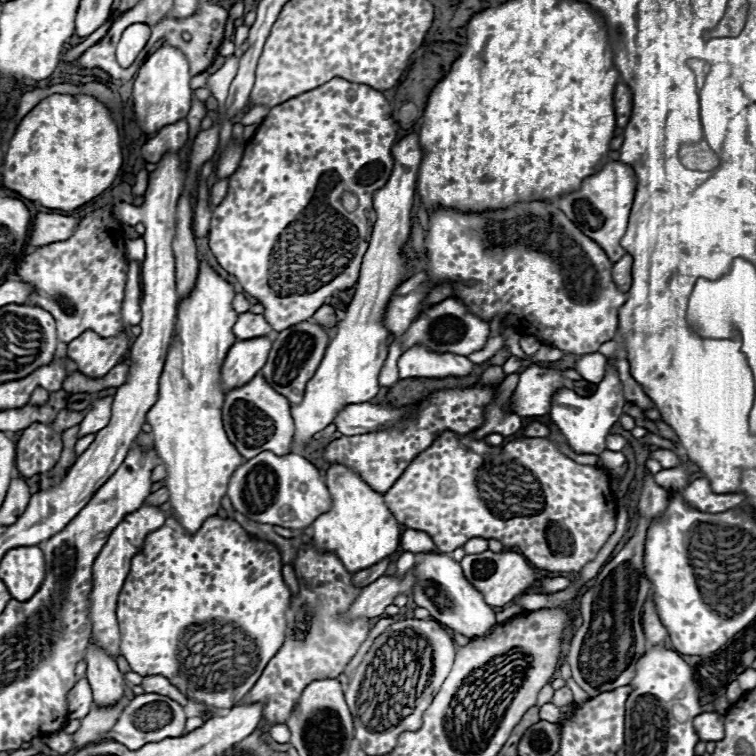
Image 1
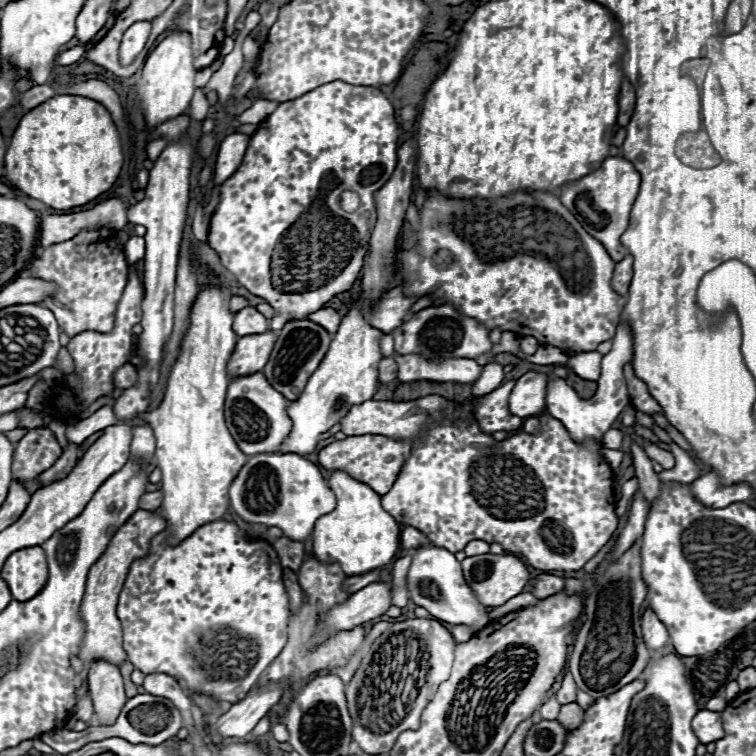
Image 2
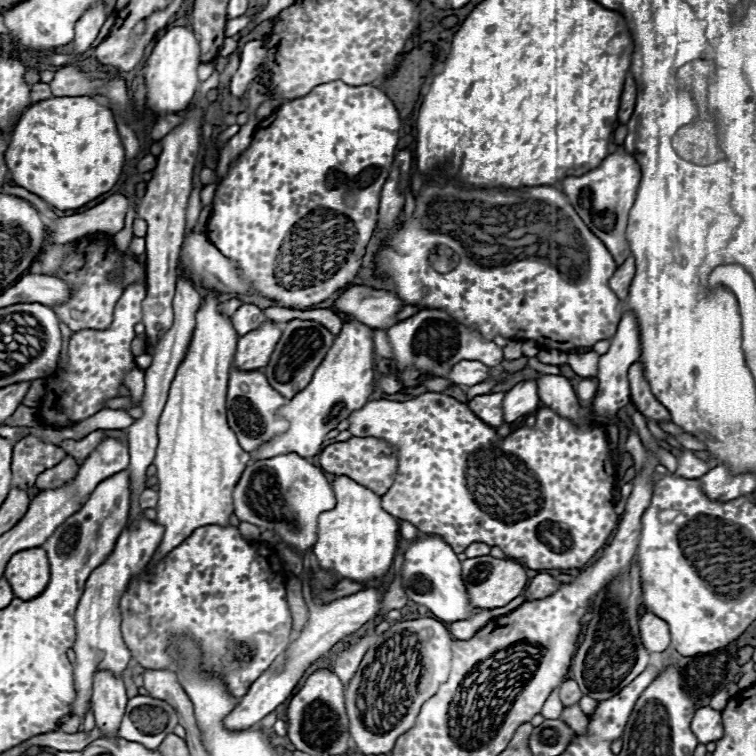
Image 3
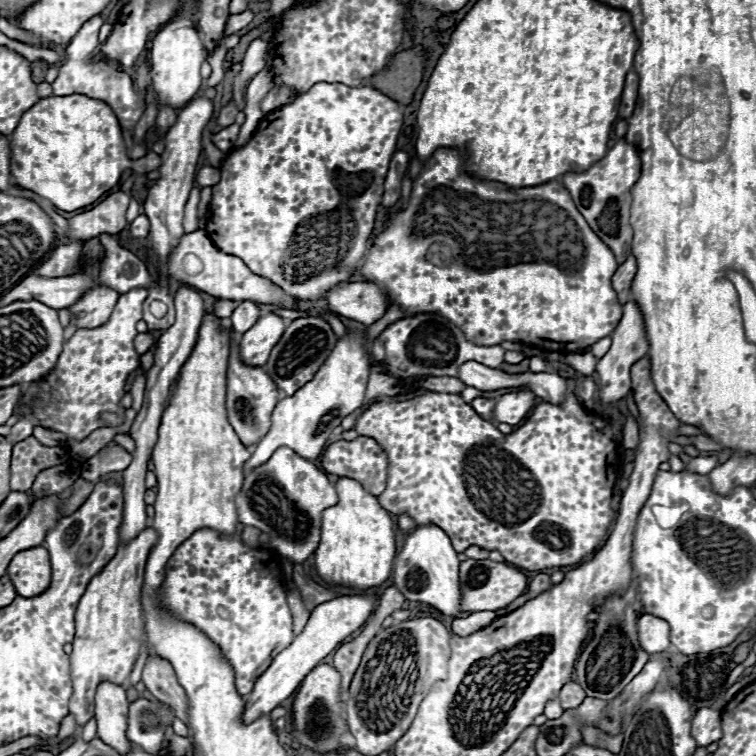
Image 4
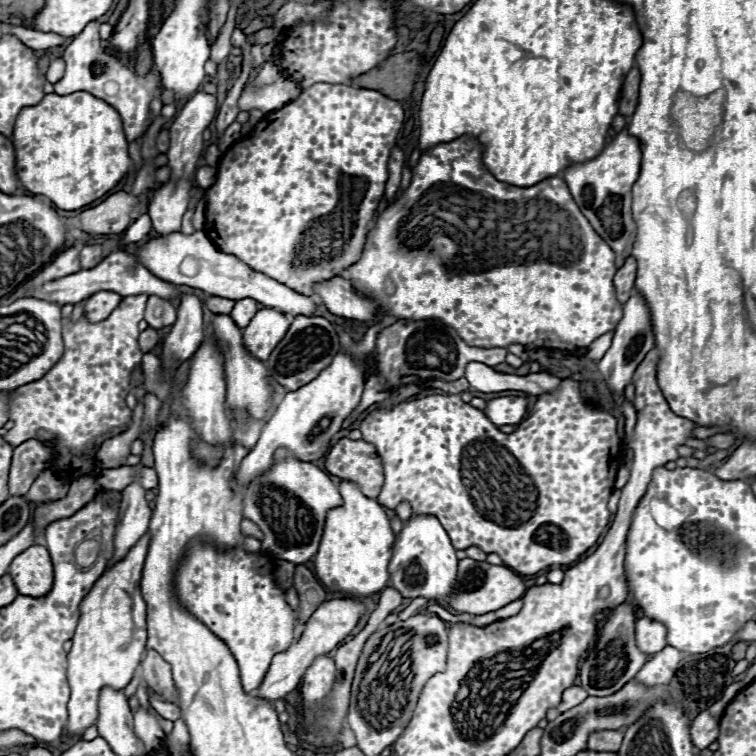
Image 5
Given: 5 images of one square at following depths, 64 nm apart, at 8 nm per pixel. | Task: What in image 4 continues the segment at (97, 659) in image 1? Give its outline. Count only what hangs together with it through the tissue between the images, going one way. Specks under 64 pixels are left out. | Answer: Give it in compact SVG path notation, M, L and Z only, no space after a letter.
M102 680L96 688L94 716L98 722L98 736L120 754L128 752L132 742L126 738L128 700L124 686Z

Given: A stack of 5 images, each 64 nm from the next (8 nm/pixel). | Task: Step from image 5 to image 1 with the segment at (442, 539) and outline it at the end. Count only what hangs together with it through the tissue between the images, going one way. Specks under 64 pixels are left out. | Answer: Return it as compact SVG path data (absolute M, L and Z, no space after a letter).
M438 552L418 554L414 574L418 578L412 588L414 602L426 608L434 620L448 626L450 630L468 638L478 638L478 636L488 636L494 624L498 624L494 608L490 608L484 602L484 596L476 588L470 588L470 582L462 576L460 564L454 562L448 554L438 554Z

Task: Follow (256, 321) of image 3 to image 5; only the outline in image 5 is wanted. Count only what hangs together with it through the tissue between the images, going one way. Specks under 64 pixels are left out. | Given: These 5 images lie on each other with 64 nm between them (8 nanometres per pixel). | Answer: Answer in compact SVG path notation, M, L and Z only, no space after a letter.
M238 300L234 310L230 312L230 316L236 322L236 326L244 330L258 310L260 310L260 304L256 300Z

